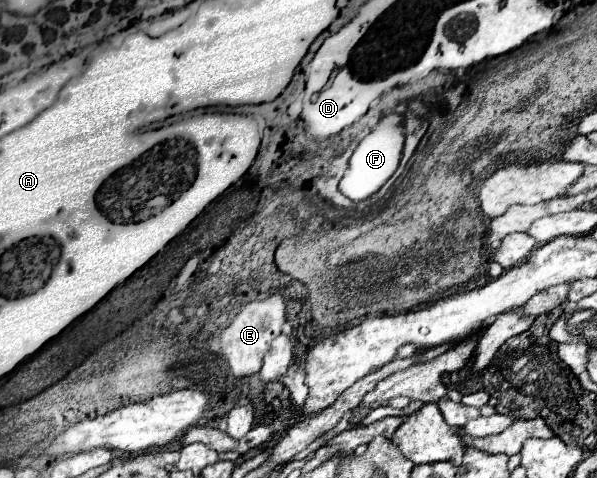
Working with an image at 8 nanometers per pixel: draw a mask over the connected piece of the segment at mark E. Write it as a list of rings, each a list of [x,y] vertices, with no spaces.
[[[273,294],[265,300],[253,300],[241,308],[241,312],[231,320],[231,324],[221,332],[221,352],[227,358],[231,372],[237,378],[253,376],[261,370],[263,356],[271,348],[275,336],[281,334],[281,326],[285,322],[285,298],[281,294]]]

